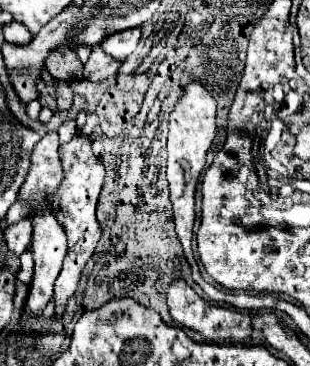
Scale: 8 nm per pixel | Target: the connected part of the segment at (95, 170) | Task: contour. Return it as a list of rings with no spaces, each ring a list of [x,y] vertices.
[[[75,131],[73,139],[69,143],[63,143],[59,147],[59,155],[61,155],[61,163],[63,163],[63,181],[57,189],[57,193],[53,195],[51,201],[51,209],[55,213],[55,217],[59,219],[59,223],[63,225],[67,239],[69,239],[69,249],[63,261],[63,269],[55,281],[55,311],[57,315],[63,313],[63,307],[67,303],[67,299],[75,293],[77,283],[79,283],[79,275],[85,267],[85,263],[89,261],[89,257],[95,251],[97,241],[101,239],[101,225],[95,217],[95,209],[97,209],[97,199],[103,187],[103,177],[105,177],[105,165],[101,163],[101,159],[93,153],[93,139],[89,135],[83,135],[81,131]]]

